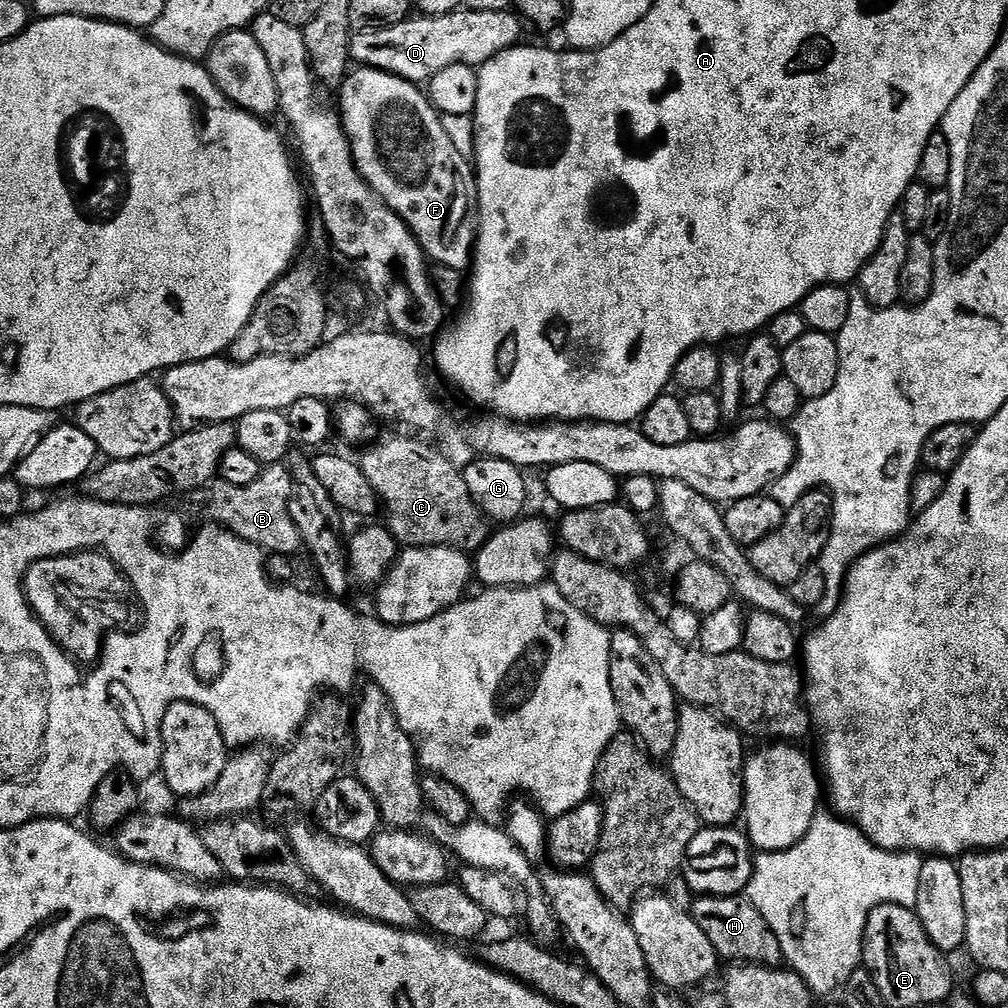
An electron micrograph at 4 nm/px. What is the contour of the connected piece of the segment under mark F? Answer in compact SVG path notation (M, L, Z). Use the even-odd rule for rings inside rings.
M357 67L349 71L339 88L338 117L360 179L372 189L380 203L412 232L425 257L433 265L467 269L476 247L478 227L475 219L468 220L470 184L469 181L468 184L464 181L464 176L460 173L461 161L457 160L456 152L444 137L440 116L434 111L427 95L409 80L391 76L377 68Z

